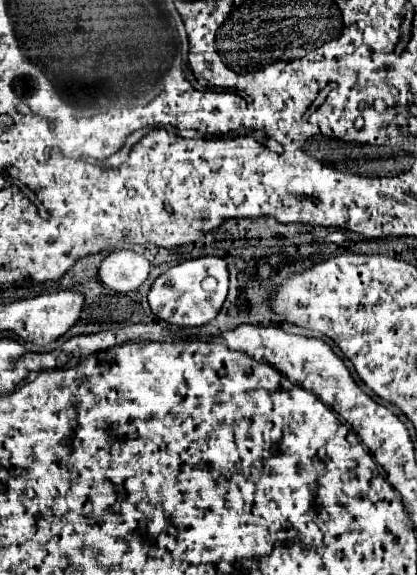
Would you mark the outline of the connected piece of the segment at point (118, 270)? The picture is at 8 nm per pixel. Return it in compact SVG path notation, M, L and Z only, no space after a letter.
M129 249L109 253L99 265L99 281L113 291L127 293L141 287L151 271L149 261Z

